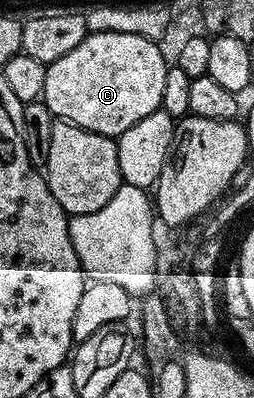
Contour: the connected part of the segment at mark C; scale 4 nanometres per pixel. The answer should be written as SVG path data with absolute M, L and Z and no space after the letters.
M92 31L77 49L47 64L41 101L56 120L118 137L129 125L137 125L141 117L160 110L168 68L156 40L133 33Z

